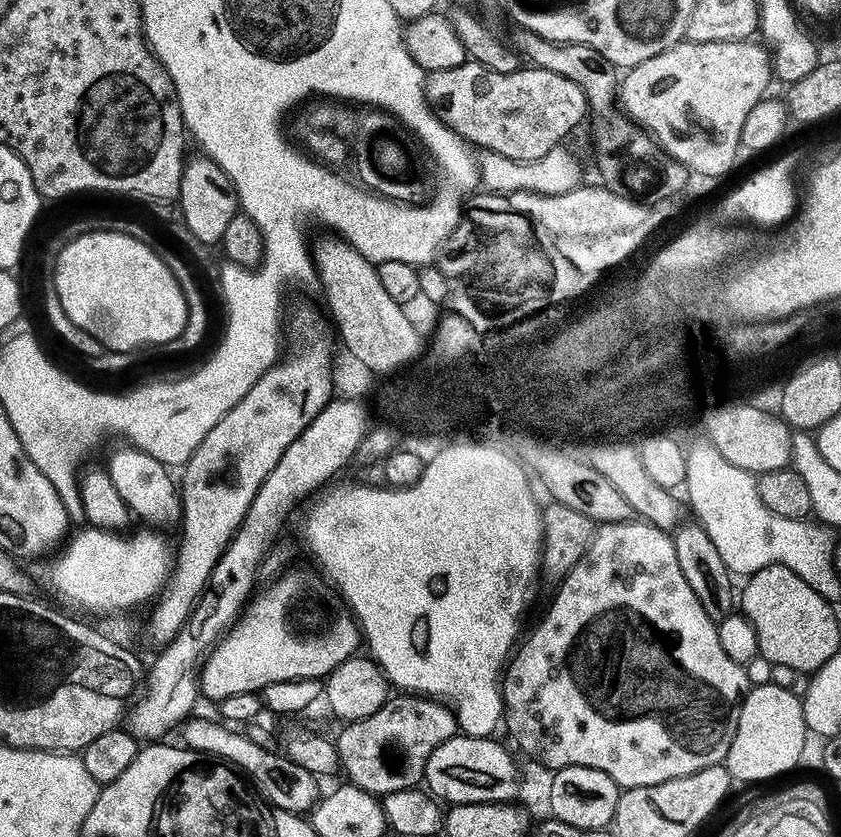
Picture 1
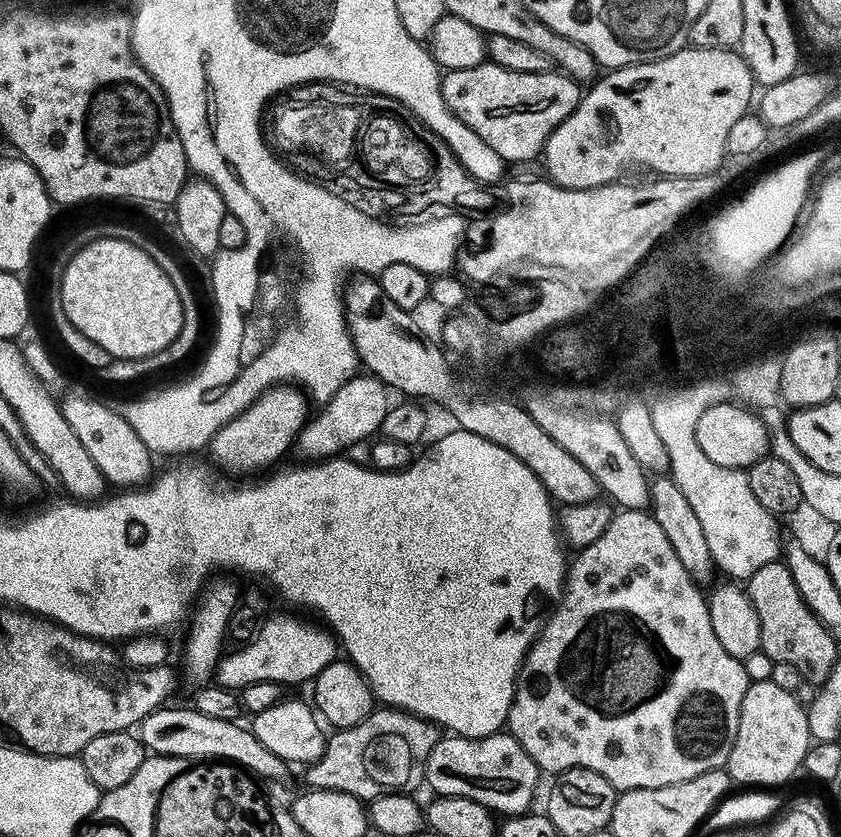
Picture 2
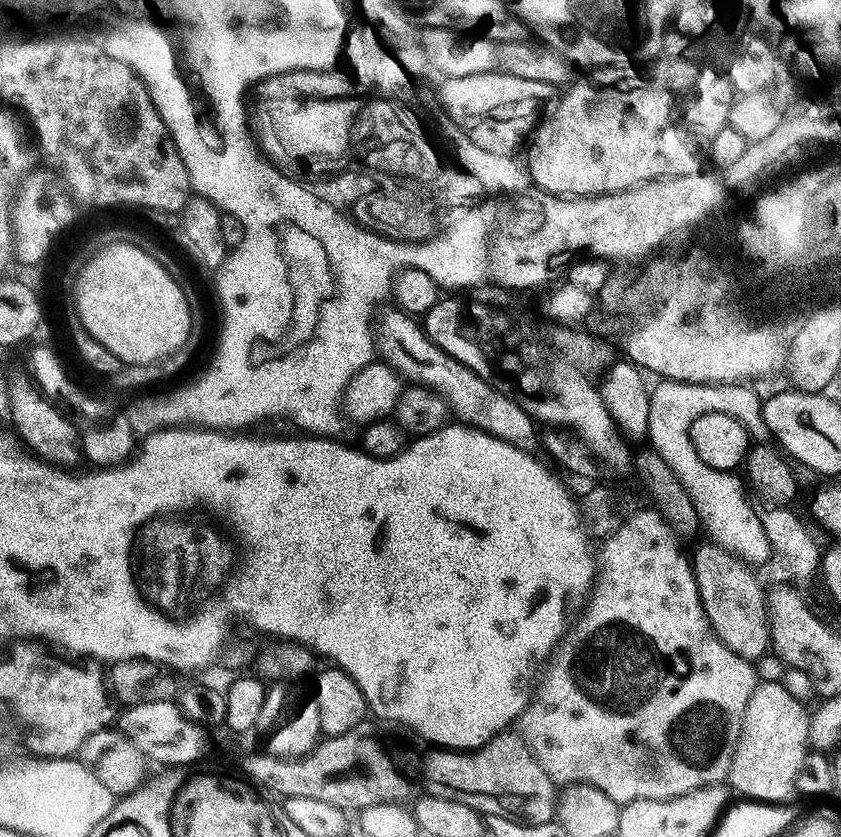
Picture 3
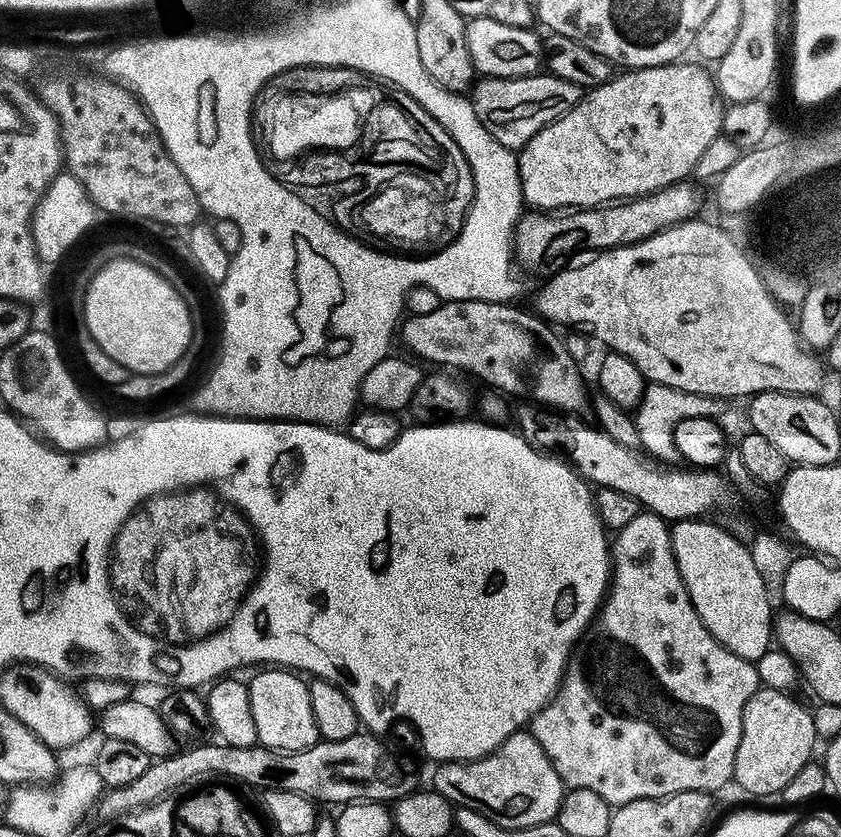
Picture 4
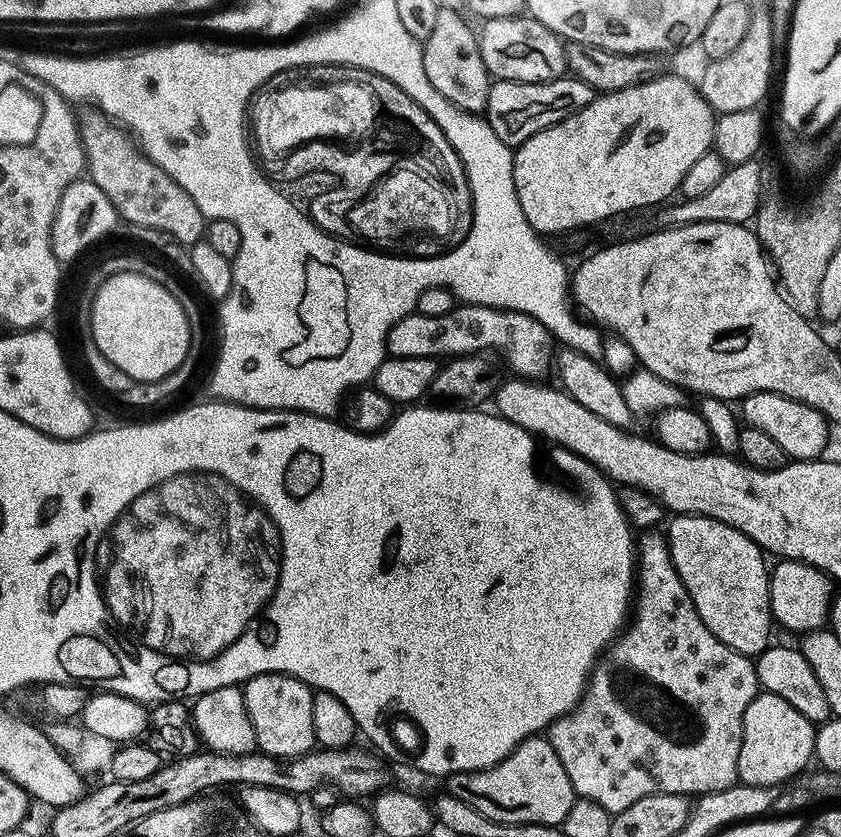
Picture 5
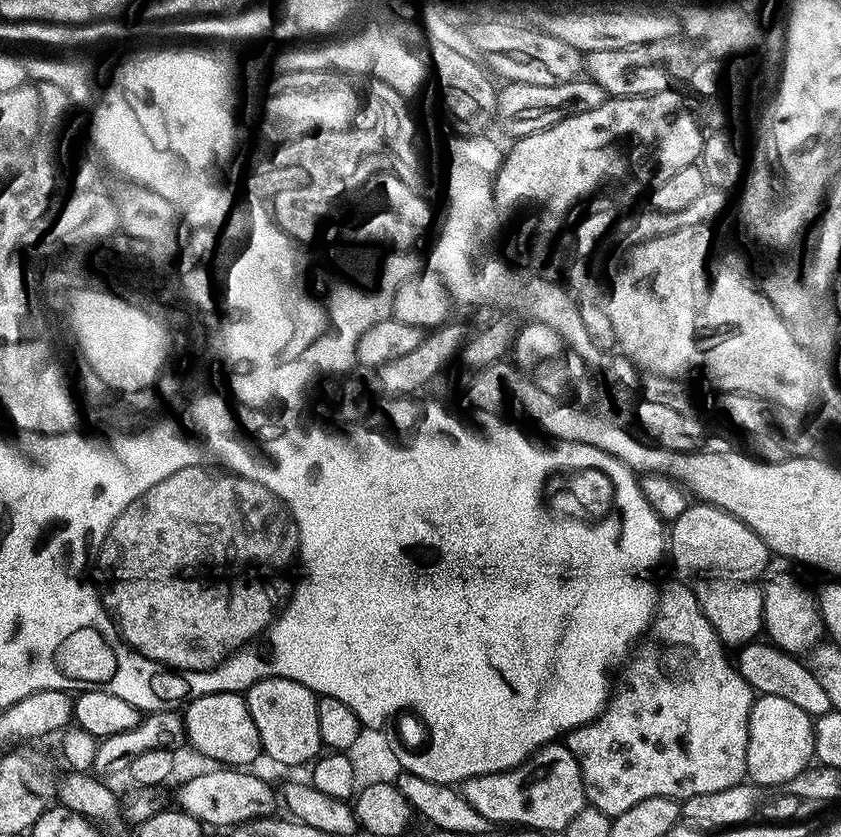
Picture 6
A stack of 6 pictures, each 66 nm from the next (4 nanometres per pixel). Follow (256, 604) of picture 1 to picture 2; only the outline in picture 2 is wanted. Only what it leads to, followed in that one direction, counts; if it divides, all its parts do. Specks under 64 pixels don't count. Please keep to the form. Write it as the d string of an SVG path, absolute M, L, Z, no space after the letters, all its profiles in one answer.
M280 612L277 616L269 615L264 625L260 628L256 640L249 642L245 648L240 648L237 652L232 652L223 657L218 665L218 683L222 688L233 690L243 690L254 683L276 683L281 686L288 684L300 684L303 680L315 681L317 674L326 666L330 666L332 661L338 656L338 641L327 627L319 623L311 624L308 620L299 620L296 616L287 616Z

